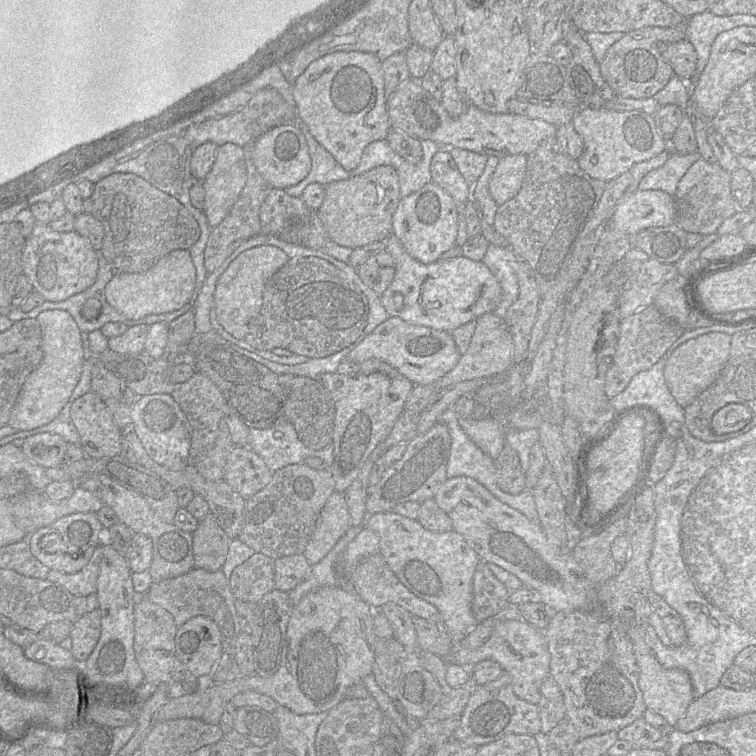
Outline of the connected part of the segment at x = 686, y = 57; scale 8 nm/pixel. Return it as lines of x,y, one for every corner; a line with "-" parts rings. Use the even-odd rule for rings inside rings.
688,40
675,43
658,43
658,50
672,67
674,75
689,81
696,73
697,53

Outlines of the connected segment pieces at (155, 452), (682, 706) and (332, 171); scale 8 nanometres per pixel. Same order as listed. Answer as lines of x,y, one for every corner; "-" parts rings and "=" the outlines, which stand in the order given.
157,393
137,397
131,405
131,419
136,434
151,459
174,471
189,464
191,426
170,394
=
641,623
629,624
627,634
633,645
639,668
638,683
646,708
661,715
671,727
676,727
677,722
685,715
688,706
694,700
693,688
688,673
681,669
665,668
659,663
653,650
646,643
644,626
=
298,121
298,128
307,142
311,170
301,182
284,189
286,194
301,198
304,189
311,183
318,183
325,187
332,182
346,180
350,177
350,173
343,169
333,156
316,141
304,123

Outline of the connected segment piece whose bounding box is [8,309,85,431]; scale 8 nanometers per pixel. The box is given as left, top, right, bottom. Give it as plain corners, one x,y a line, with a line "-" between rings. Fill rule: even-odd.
45,310
36,318
42,330
43,357
26,379
8,424
16,430
32,430
54,420
69,401
85,361
81,331
69,312

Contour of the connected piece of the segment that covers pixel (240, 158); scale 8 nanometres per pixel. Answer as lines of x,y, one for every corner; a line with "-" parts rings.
233,143
219,146
213,167
203,180
203,212
211,228
218,226
227,216
246,181
245,149

